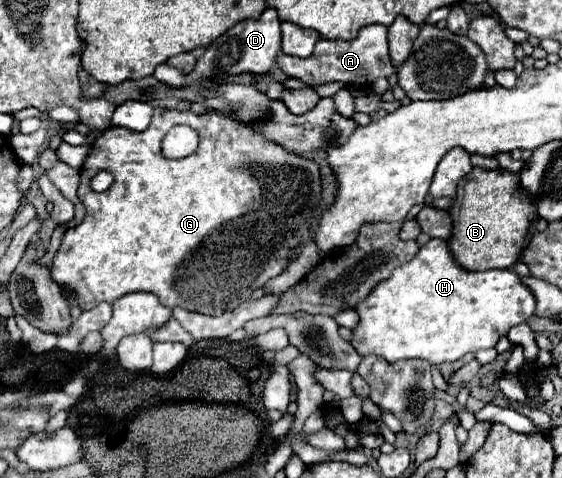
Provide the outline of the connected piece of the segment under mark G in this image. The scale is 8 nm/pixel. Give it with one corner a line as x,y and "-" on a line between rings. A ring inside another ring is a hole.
157,107
155,113
153,113
153,119
151,119
151,123
149,123
149,127
145,131
131,131
131,129
125,129
125,127
109,127
107,131
103,131
93,141
91,151
89,151
89,155
87,155
87,159
85,159
85,163
81,167
81,181
79,181
77,195
79,195
81,203
85,205
85,219
77,227
67,229
67,235
63,237
63,241
59,245
59,251
53,257
53,275
51,275
51,279
57,281
57,283
63,283
63,285
69,285
77,293
77,301
79,301
79,307
83,311
93,309
95,305
99,305
103,301
113,303
117,297
125,295
127,291
151,291
151,293
155,293
159,297
159,301
165,307
171,307
171,309
173,307
183,307
183,309
189,309
189,311
195,311
195,313
203,313
203,315
221,315
225,311
233,311
239,303
247,301
249,295
255,289
263,287
263,283
267,283
273,277
281,275
287,269
287,265
291,263
291,253
301,245
301,239
303,241
309,239
309,227
311,227
311,221
313,221
313,217
315,217
315,213
319,209
319,203
321,203
321,171
319,171
319,165
315,161
283,151
279,145
275,145
271,141
265,141
261,135
255,135
251,129
243,127
239,121
235,121
235,119
223,115
223,113
203,113
203,115
197,115
193,111
179,111
179,109
-
175,125
189,125
189,127
193,127
199,133
199,147
189,157
183,157
183,159
165,159
161,155
161,139
-
99,171
109,171
113,175
113,179
115,179
113,185
107,191
103,191
103,193
95,193
91,189
91,179
-
241,219
243,219
245,227
239,227
-
233,249
239,253
237,259
233,259
233,255
231,255

